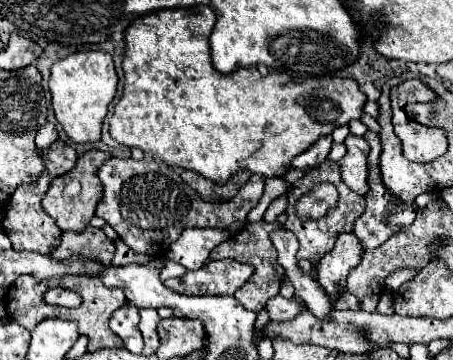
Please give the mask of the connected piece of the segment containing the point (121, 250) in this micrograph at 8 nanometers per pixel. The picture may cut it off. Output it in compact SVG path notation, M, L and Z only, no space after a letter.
M115 239L115 255L113 255L113 265L127 265L127 263L145 263L153 257L147 257L147 255L137 255L133 253L125 243L121 243L121 239Z

